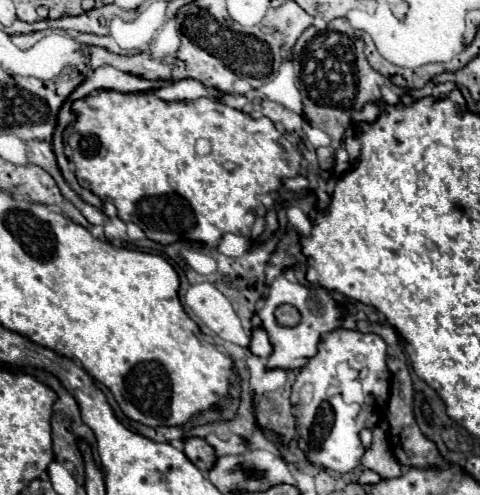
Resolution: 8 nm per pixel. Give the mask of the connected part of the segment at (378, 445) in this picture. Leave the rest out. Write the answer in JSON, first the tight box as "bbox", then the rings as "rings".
{"bbox":[362,424,402,478],"rings":[[[384,424],[376,426],[372,432],[374,432],[372,448],[366,450],[366,454],[362,458],[362,468],[364,470],[374,470],[382,478],[400,476],[402,474],[400,472],[400,464],[396,462],[396,458],[392,456],[390,448],[388,448],[388,434],[386,434]]]}

